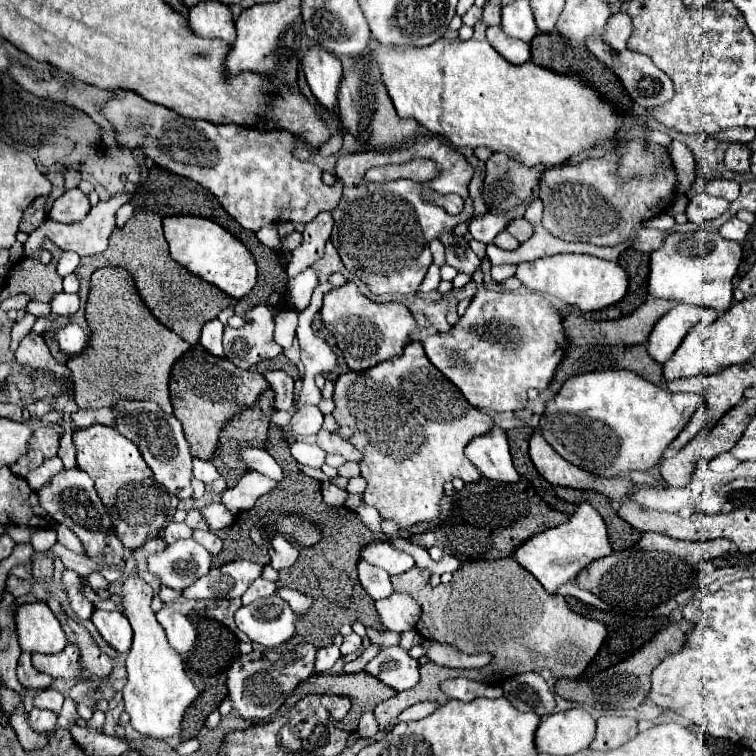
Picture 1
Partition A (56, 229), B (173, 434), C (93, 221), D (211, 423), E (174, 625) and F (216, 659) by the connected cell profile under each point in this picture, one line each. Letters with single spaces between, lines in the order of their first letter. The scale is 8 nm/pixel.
A C
B
D
E
F

